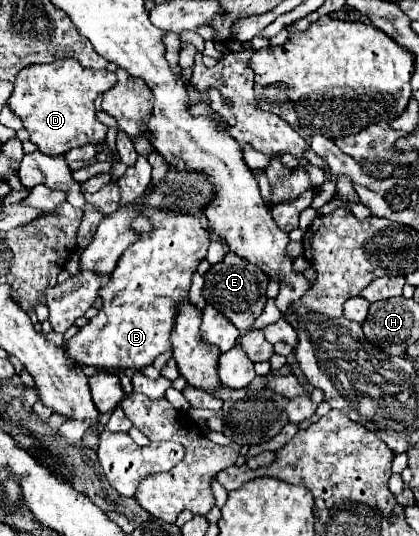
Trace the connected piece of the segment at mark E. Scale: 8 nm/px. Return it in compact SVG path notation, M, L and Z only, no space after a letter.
M228 252L226 258L212 266L206 276L204 276L204 298L210 306L214 306L216 310L220 310L238 330L248 330L254 320L262 314L264 310L264 304L266 304L266 288L268 288L268 278L266 274L258 268L258 266L252 266L248 262L244 262L242 258L238 258L236 254Z

